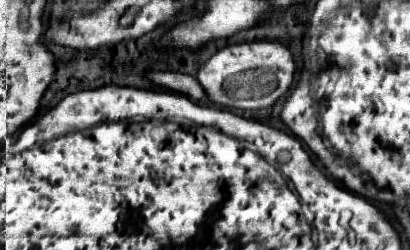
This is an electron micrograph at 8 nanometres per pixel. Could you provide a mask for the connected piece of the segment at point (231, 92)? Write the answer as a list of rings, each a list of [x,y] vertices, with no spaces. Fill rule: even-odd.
[[[253,41],[219,49],[201,67],[197,79],[215,105],[223,105],[227,109],[265,109],[289,91],[295,69],[297,65],[293,61],[293,53],[285,45],[273,41]]]

